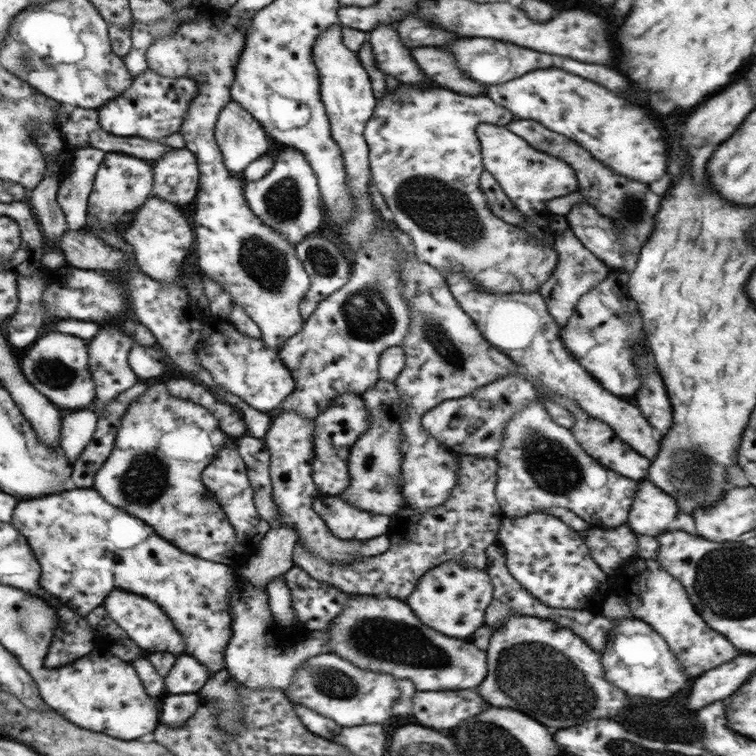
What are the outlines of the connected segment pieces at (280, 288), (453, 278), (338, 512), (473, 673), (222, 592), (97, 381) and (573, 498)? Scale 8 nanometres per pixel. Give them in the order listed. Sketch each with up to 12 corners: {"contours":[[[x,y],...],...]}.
{"contours":[[[220,10],[154,40],[194,77],[178,130],[197,156],[196,263],[280,348],[311,281],[254,215],[215,140],[246,36]],[[444,275],[492,346],[650,461],[638,405],[571,355],[539,292],[490,294]],[[321,495],[312,505],[340,540],[388,532],[390,517]],[[359,595],[330,652],[418,691],[473,689],[487,651],[408,603]],[[93,487],[19,502],[41,587],[124,590],[225,668],[240,568],[182,552]],[[102,324],[88,344],[96,385],[93,410],[105,410],[140,378],[129,364],[132,337]],[[541,397],[495,459],[505,516],[627,524],[638,481],[588,456]]]}

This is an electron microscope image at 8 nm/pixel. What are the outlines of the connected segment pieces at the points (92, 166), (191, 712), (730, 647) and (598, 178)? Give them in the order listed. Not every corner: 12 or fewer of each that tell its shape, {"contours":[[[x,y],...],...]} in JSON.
{"contours":[[[75,152],[56,201],[68,229],[88,226],[89,198],[106,152]],[[197,693],[166,697],[161,721],[181,728],[200,710]],[[639,556],[623,592],[688,675],[738,656],[682,583]],[[537,120],[505,127],[570,164],[580,193],[621,230],[621,270],[636,268],[662,195],[612,172]]]}

